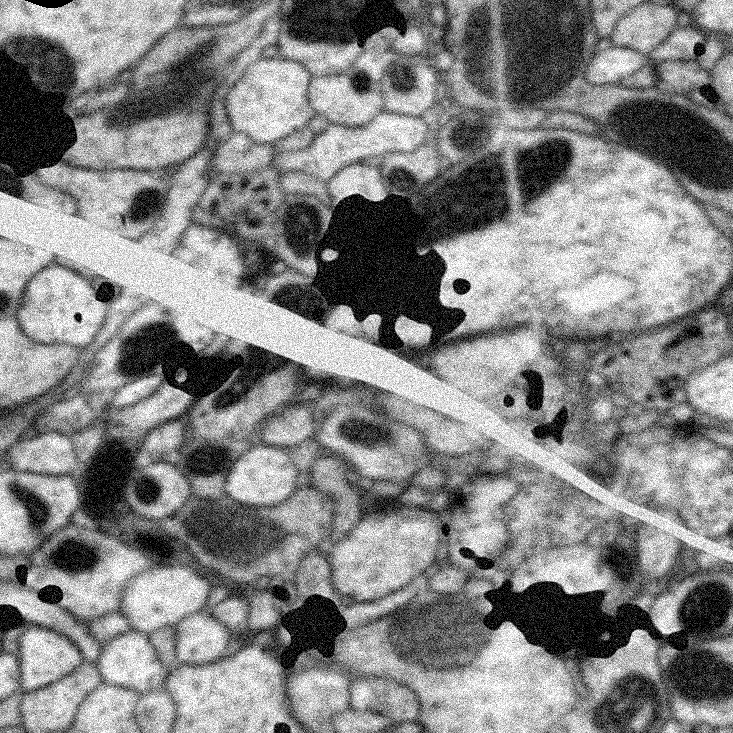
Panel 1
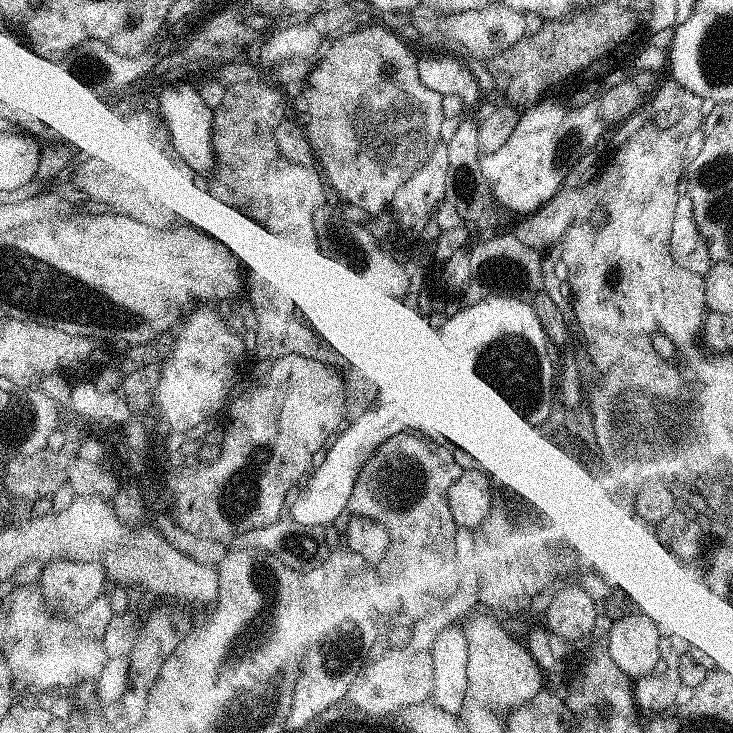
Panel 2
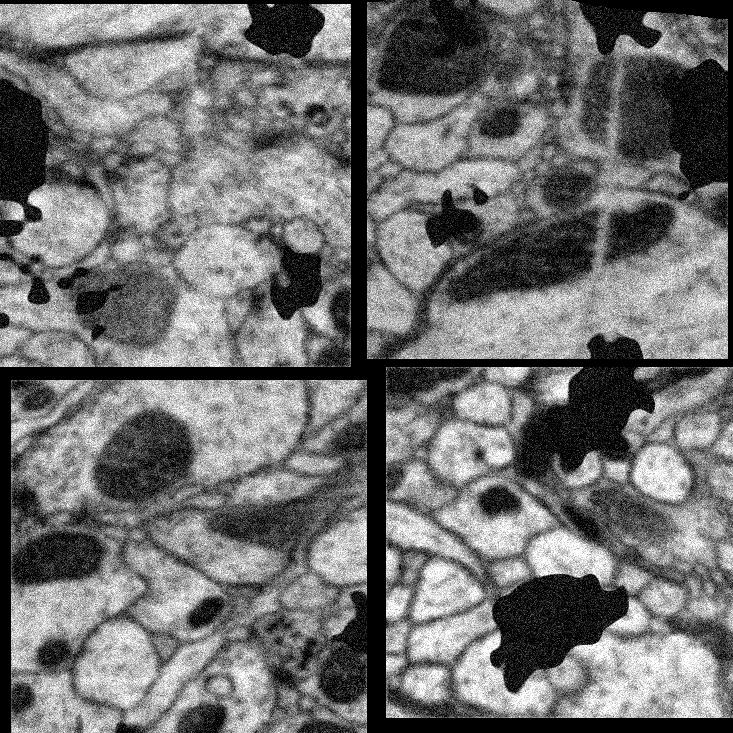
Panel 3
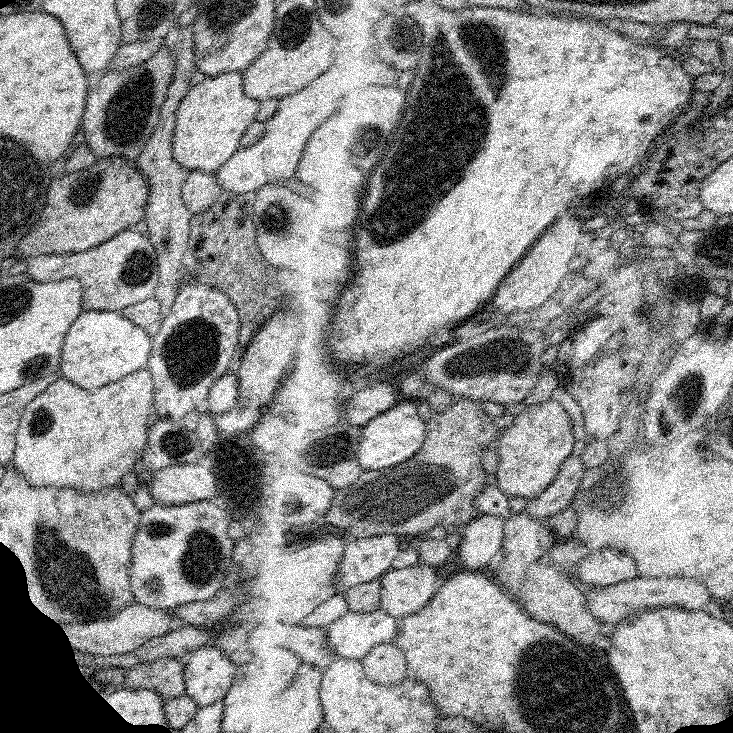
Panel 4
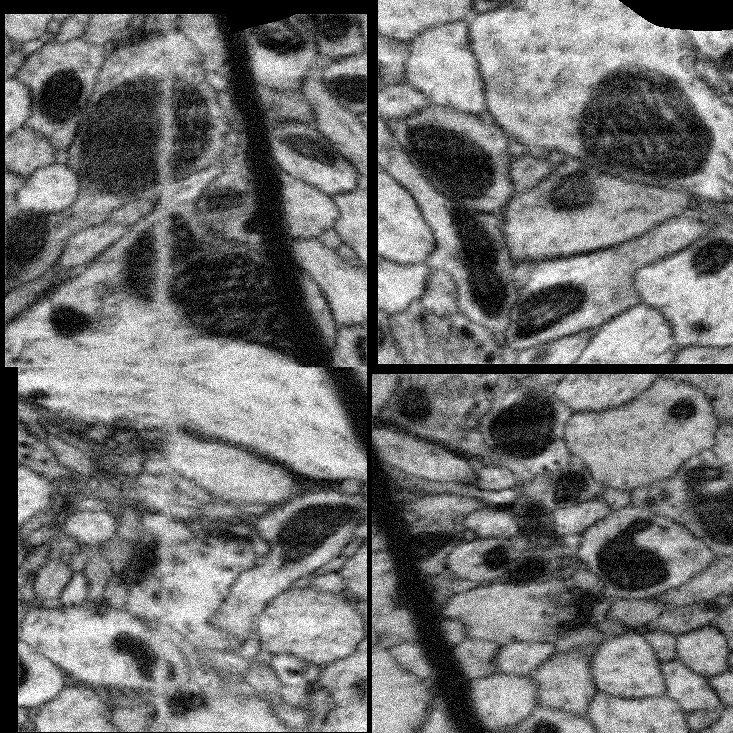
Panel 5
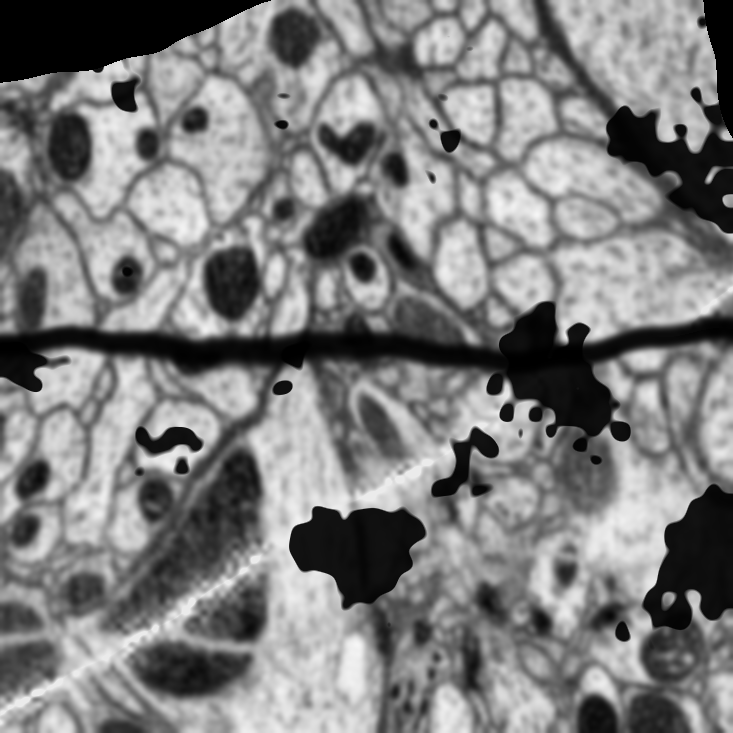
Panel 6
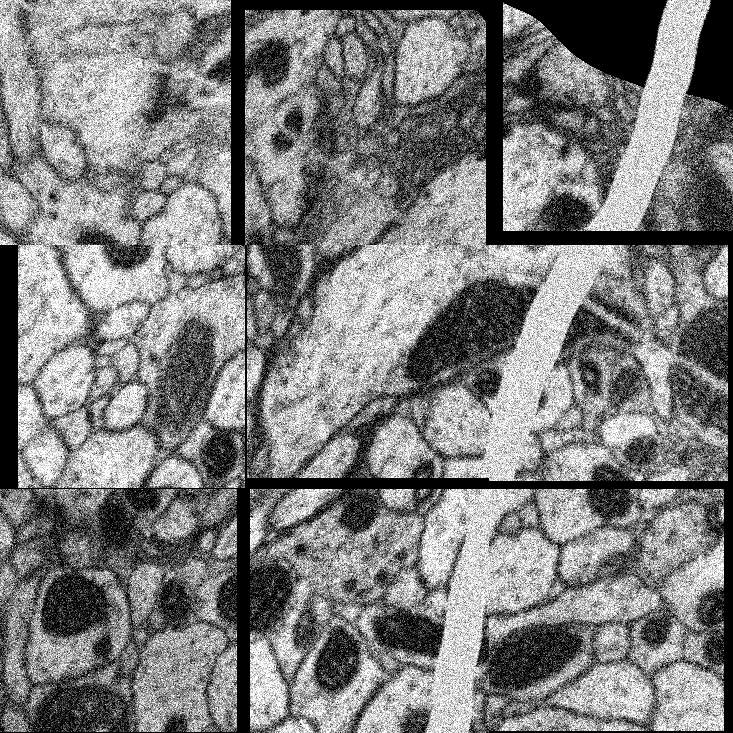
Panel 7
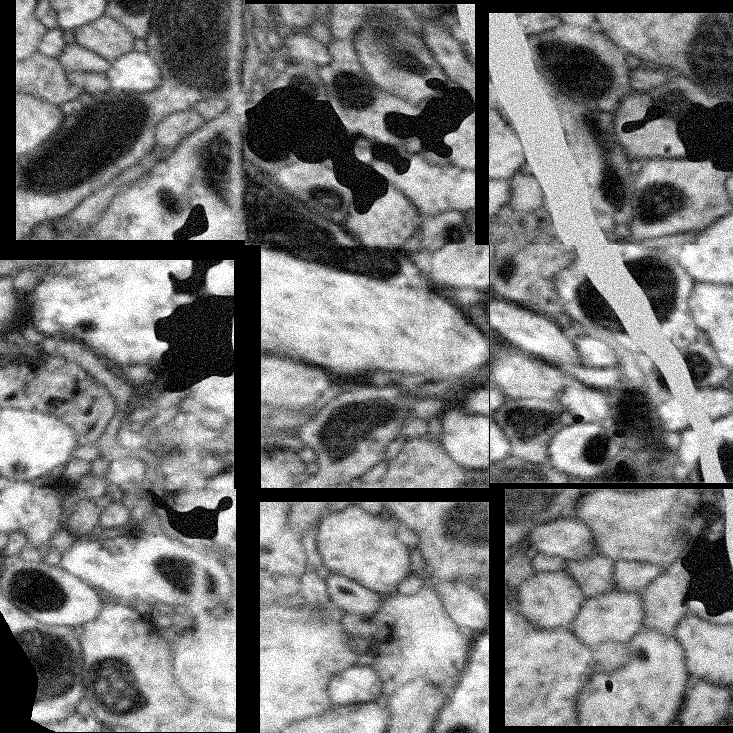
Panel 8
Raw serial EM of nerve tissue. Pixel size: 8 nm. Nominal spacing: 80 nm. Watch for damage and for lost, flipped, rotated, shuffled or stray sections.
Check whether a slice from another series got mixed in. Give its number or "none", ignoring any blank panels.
2

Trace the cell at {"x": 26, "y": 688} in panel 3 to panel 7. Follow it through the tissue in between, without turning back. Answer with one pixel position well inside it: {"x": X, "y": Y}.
{"x": 167, "y": 691}

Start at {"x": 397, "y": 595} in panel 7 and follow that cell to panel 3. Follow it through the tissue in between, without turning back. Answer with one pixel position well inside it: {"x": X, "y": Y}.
{"x": 303, "y": 594}

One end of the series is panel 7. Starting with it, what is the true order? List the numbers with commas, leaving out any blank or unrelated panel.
7, 5, 8, 4, 6, 1, 3

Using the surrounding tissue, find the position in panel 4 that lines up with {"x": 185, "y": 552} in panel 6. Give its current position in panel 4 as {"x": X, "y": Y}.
{"x": 415, "y": 134}

